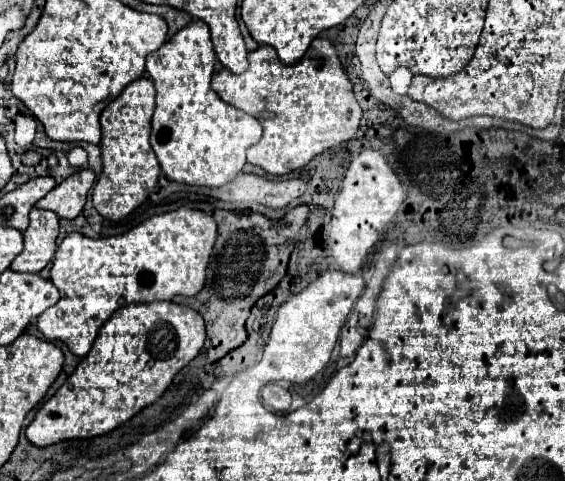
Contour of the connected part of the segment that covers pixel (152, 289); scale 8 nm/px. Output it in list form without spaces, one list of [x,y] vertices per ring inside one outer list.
[[[186,206],[156,214],[120,236],[92,240],[70,232],[52,260],[50,280],[58,286],[60,300],[38,316],[38,330],[46,340],[62,340],[72,354],[86,356],[100,326],[120,306],[200,292],[214,242],[214,218]]]

